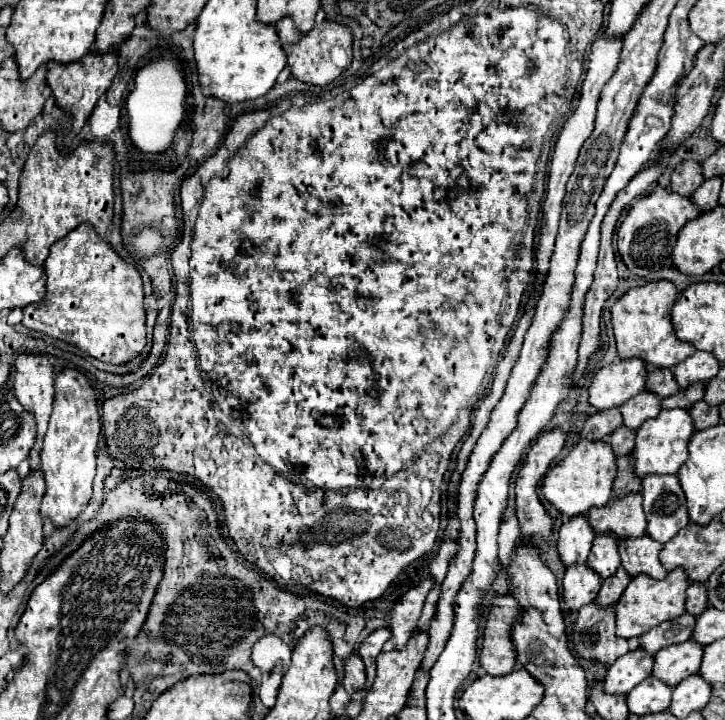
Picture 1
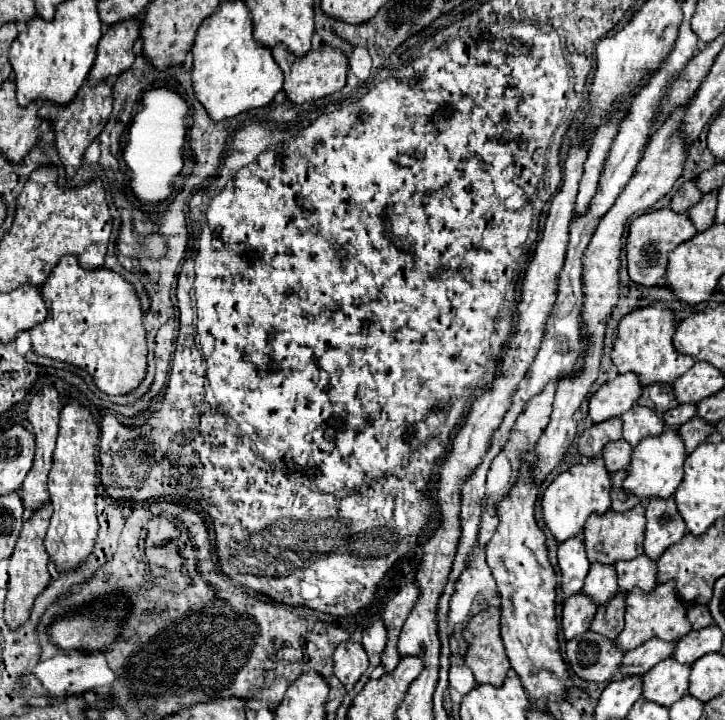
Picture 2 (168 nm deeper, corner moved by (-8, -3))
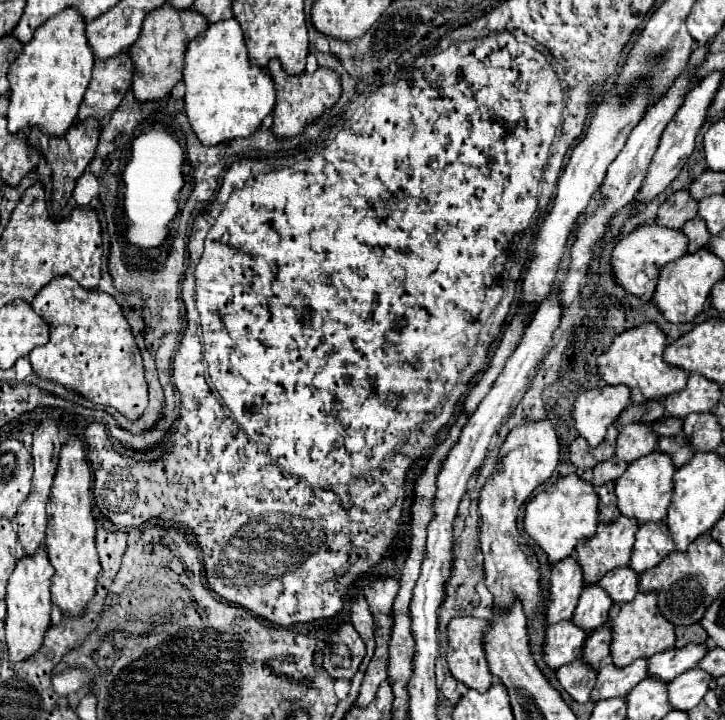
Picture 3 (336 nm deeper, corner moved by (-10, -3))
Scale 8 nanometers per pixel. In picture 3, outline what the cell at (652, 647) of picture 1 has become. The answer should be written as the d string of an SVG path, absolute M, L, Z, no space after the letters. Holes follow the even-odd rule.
M633 660L627 668L615 668L613 664L605 664L599 668L599 678L591 692L591 700L597 702L603 698L627 696L645 676L647 660Z

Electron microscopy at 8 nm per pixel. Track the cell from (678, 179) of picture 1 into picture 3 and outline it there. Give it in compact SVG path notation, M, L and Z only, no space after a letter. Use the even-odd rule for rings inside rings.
M677 190L661 204L657 214L657 224L667 228L683 228L687 220L697 216L697 208L699 202L693 200L687 190Z

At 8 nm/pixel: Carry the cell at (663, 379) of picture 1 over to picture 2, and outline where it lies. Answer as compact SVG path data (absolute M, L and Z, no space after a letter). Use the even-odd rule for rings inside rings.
M653 384L653 386L649 386L649 388L643 388L637 404L647 406L647 408L653 408L657 414L663 414L665 410L677 406L677 402L673 400L673 390L671 390L671 386L667 386L667 384L663 384L663 386L661 386L661 384L657 384L657 386Z

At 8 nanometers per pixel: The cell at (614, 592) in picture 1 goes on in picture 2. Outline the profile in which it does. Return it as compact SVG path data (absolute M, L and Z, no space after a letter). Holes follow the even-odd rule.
M617 594L609 604L605 604L605 608L597 608L591 630L599 632L609 640L615 640L623 628L623 600L625 594Z

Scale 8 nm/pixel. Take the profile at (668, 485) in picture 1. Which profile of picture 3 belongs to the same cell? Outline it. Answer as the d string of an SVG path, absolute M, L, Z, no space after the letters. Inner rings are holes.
M661 520L659 524L641 524L629 566L637 572L645 572L657 566L673 550L675 542L667 532L665 520Z

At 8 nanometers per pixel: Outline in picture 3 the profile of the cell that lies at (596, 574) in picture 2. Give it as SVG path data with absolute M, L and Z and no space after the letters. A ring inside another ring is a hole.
M599 584L583 586L573 620L575 620L575 624L579 624L587 632L591 632L591 630L607 624L611 606L613 606L611 598L607 596L607 592L603 592L603 588L599 588Z

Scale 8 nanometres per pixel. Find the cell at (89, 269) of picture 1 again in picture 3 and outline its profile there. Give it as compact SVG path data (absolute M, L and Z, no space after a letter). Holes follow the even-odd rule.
M57 276L35 296L33 310L49 324L49 342L29 354L41 378L77 390L87 400L113 406L135 420L147 408L147 380L135 334L117 300L99 290L85 290L71 276Z

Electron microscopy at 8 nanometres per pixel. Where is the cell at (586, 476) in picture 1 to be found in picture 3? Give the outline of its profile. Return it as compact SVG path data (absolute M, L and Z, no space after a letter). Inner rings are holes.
M577 474L559 478L553 486L539 492L525 510L525 532L547 552L549 562L555 564L573 554L575 546L595 534L599 518L599 496L591 482L583 480Z

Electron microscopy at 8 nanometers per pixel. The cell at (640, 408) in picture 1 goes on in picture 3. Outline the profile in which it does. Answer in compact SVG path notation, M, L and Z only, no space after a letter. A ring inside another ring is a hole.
M635 422L635 424L623 426L617 438L615 456L625 462L633 462L645 454L651 454L657 448L657 440L659 436L651 432L651 424Z

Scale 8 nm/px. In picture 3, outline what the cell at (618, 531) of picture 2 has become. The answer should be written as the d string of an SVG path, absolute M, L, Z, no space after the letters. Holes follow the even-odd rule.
M619 516L609 524L597 524L595 536L587 538L575 550L585 574L585 584L595 584L599 576L605 576L609 570L629 564L637 528L639 524L629 516Z

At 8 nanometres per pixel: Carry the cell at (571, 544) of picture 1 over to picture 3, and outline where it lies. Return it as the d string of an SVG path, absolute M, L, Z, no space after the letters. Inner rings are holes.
M567 556L567 560L553 564L551 578L549 578L549 590L547 590L549 624L567 620L573 616L575 606L579 602L581 588L583 588L583 572L575 556Z

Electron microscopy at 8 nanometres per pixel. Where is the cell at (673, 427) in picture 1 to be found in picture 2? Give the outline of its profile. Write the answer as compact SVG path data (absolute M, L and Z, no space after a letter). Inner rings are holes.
M667 430L657 438L645 438L639 446L633 448L631 464L627 476L623 480L623 492L627 496L637 496L639 500L649 498L669 498L681 484L681 468L685 462L685 446L681 446L681 438L675 430Z

